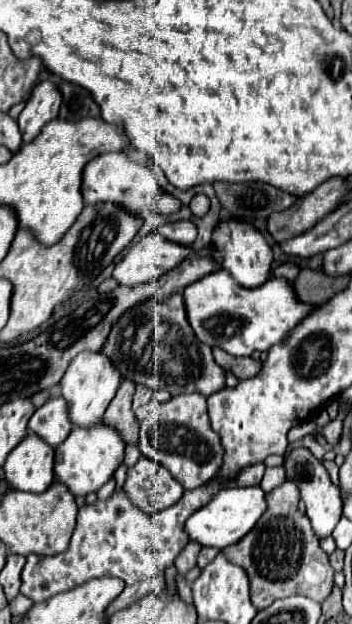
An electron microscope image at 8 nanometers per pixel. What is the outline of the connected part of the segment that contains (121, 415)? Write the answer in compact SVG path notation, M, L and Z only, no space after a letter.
M127 378L121 380L121 386L115 394L115 398L111 400L105 416L103 416L103 422L105 424L111 424L115 426L117 430L121 430L121 436L125 438L125 442L138 442L139 438L139 424L133 416L133 410L131 402L133 402L133 396L135 396L135 388L137 384L135 382L129 382Z

